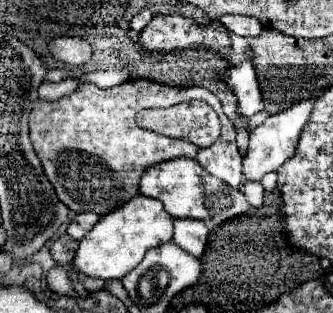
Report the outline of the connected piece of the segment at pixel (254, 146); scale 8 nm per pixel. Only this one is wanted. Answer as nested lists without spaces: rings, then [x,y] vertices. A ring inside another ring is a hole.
[[[307,99],[307,101],[297,103],[295,107],[289,107],[287,111],[275,113],[271,117],[267,117],[265,123],[261,123],[257,129],[251,131],[249,149],[247,149],[245,157],[243,157],[243,177],[245,179],[261,181],[261,177],[265,173],[275,171],[279,165],[283,165],[295,153],[295,147],[297,147],[297,141],[299,141],[299,133],[301,133],[301,129],[307,123],[309,113],[311,113],[311,101],[313,99]]]

